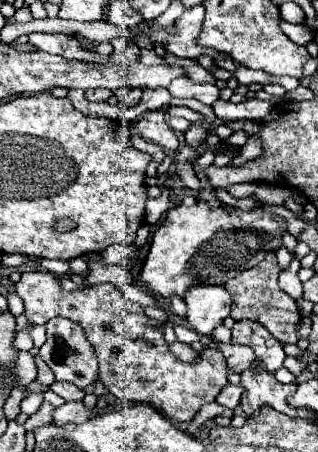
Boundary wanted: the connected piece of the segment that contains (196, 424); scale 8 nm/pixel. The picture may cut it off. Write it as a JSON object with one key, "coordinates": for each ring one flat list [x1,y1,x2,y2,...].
{"coordinates":[[211,402,211,404,203,406,203,410,196,414,194,419,189,423,187,432,193,435,204,421,215,418,217,414,225,414,225,416,231,418,231,416,233,416,233,410,229,410,229,408,225,408,225,406,219,406,217,402]]}

